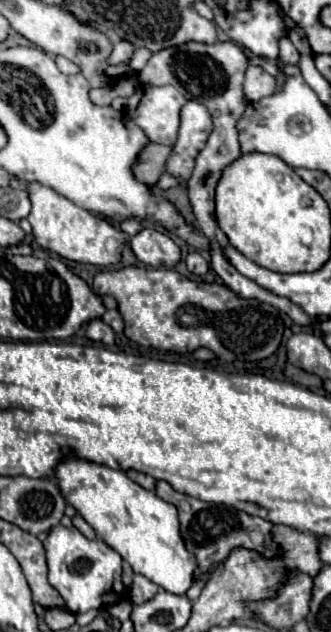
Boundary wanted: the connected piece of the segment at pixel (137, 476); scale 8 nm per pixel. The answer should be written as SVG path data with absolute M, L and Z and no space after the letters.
M128 470L126 474L128 474L128 478L130 478L130 480L134 480L136 484L140 484L142 488L146 488L146 490L154 490L154 484L156 484L156 480L154 480L152 476L148 476L148 474L142 474L142 472L136 472L136 470Z

